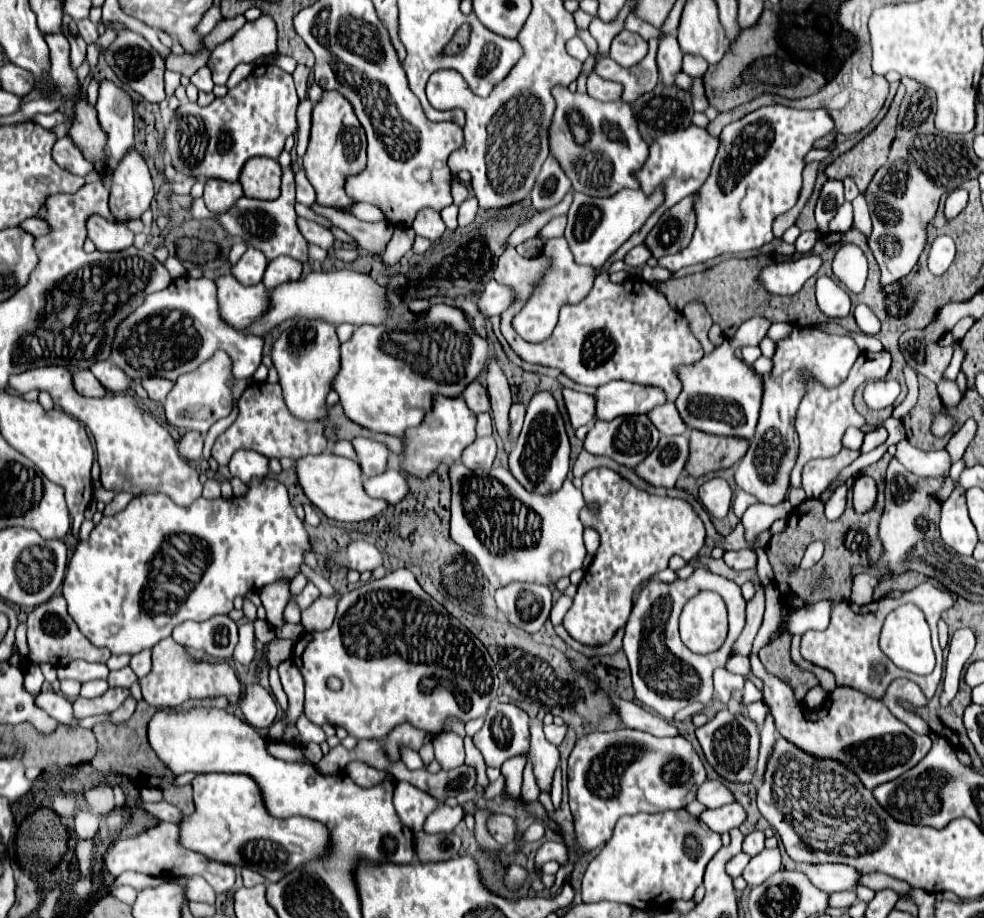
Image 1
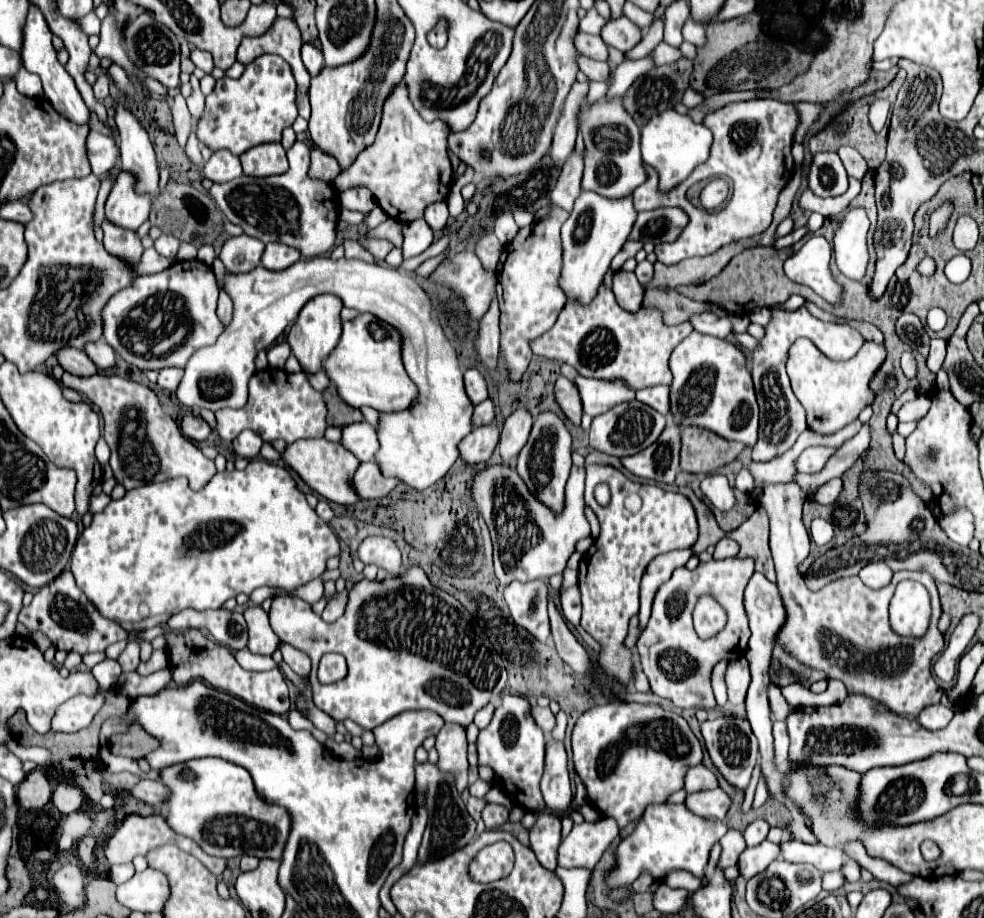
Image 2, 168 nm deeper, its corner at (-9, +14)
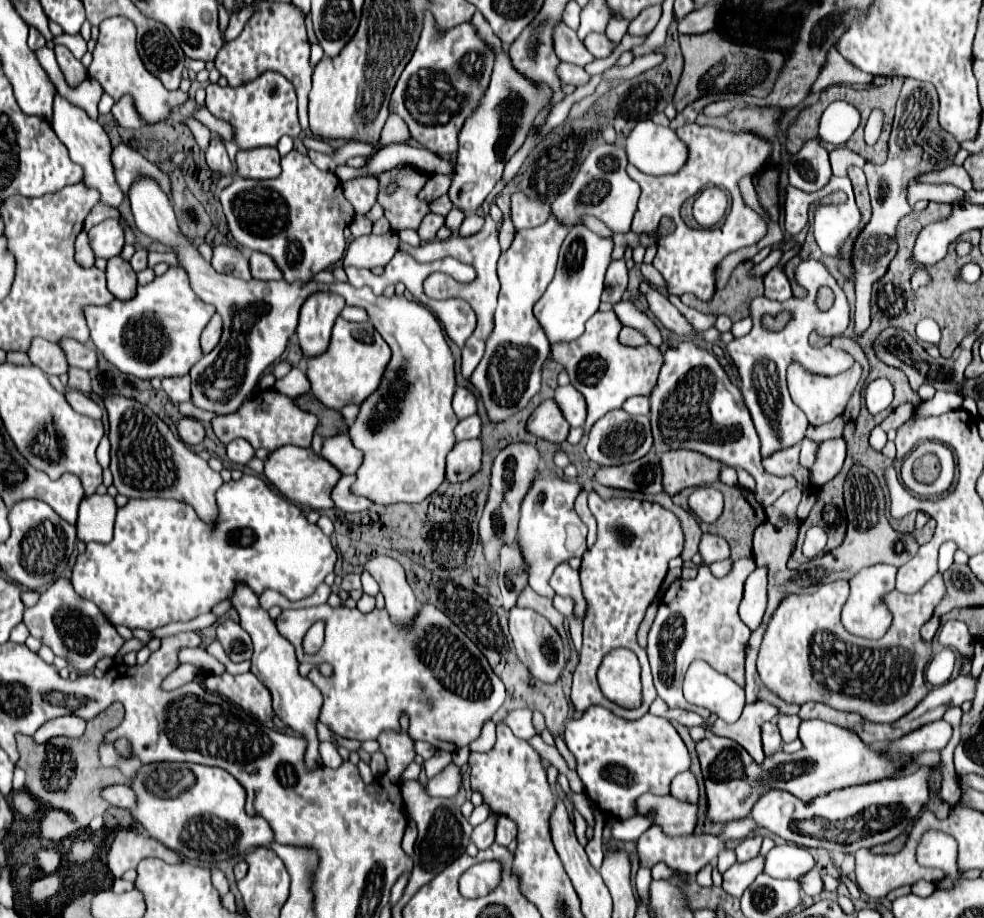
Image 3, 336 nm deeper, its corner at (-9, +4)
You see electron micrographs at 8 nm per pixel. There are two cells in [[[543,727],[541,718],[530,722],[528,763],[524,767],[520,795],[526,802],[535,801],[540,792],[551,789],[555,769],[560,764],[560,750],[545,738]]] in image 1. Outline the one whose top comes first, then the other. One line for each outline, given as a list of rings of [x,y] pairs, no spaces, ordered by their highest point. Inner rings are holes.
[[[541,718],[530,722],[528,762],[532,763],[534,778],[537,779],[540,792],[551,789],[555,769],[560,764],[560,750],[545,738],[543,727]]]
[[[528,762],[524,767],[524,773],[522,776],[522,791],[520,798],[528,801],[535,801],[538,799],[540,790],[538,790],[537,779],[534,778],[534,772],[532,763]]]

